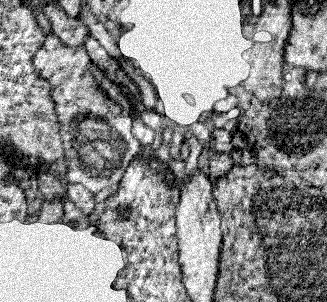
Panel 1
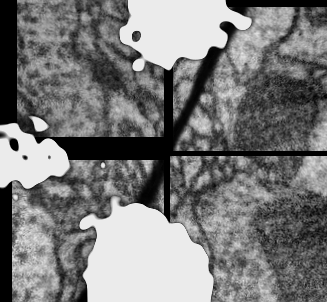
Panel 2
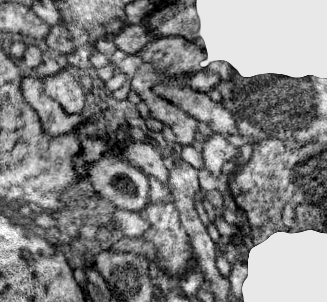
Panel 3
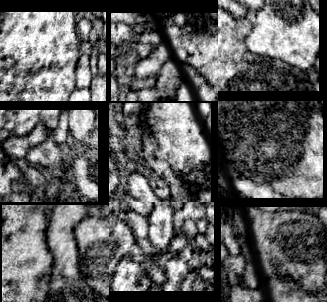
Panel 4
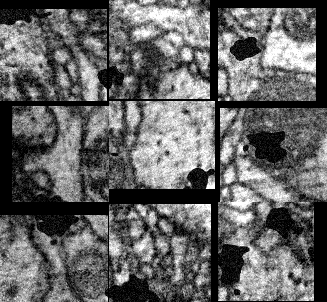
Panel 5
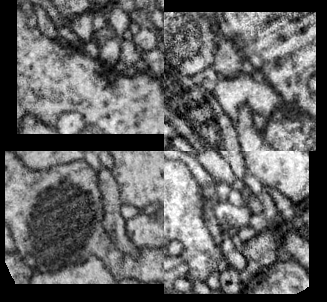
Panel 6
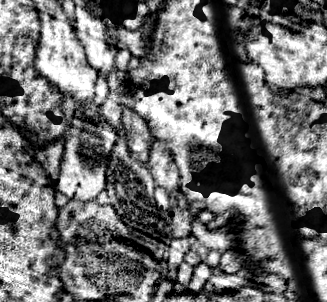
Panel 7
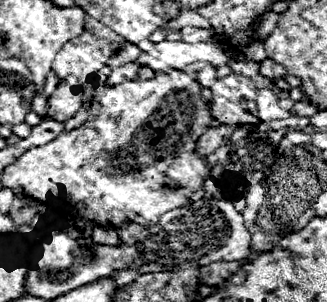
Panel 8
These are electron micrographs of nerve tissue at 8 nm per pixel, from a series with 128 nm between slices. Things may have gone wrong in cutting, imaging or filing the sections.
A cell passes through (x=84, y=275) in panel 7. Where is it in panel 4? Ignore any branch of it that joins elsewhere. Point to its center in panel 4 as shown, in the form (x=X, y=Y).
(x=106, y=258)

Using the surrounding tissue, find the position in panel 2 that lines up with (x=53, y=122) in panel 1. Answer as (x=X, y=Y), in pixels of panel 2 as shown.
(x=88, y=115)

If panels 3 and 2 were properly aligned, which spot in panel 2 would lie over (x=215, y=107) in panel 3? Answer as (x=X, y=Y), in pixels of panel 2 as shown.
(x=215, y=131)

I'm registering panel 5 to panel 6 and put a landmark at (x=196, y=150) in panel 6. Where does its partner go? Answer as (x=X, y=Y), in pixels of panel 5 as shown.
(x=115, y=137)

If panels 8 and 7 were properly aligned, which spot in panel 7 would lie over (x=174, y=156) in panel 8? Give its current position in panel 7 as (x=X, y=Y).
(x=169, y=150)

